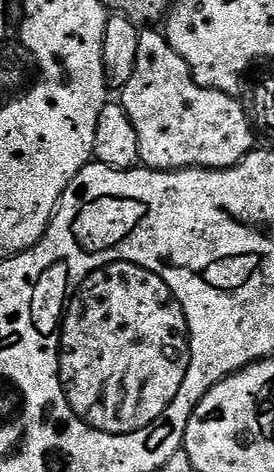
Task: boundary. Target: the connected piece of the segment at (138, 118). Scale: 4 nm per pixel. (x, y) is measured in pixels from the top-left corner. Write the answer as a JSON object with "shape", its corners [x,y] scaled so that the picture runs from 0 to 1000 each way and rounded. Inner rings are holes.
{"shape":[[[558,57],[515,61],[507,125],[493,125],[493,150],[478,157],[478,169],[434,191],[434,220],[464,235],[478,261],[493,261],[493,286],[507,286],[507,328],[526,356],[562,362],[839,358],[891,341],[931,316],[931,265],[901,231],[865,212],[861,203],[807,197],[792,189],[748,189],[712,176],[682,133],[668,133],[661,119],[631,106],[599,68]]]}

